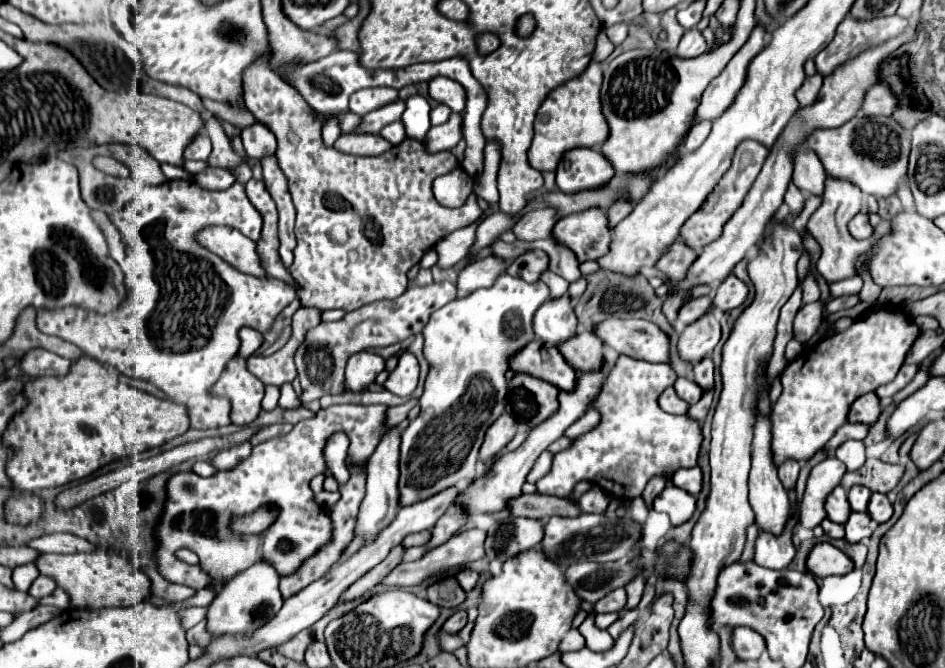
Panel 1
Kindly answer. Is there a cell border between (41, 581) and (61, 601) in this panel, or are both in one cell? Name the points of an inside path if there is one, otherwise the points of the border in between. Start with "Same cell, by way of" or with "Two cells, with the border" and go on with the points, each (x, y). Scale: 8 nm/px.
Two cells, with the border (38, 601), (40, 601), (40, 598), (45, 598), (46, 596), (49, 596), (50, 594), (52, 594), (52, 592), (54, 592), (55, 589), (57, 589)

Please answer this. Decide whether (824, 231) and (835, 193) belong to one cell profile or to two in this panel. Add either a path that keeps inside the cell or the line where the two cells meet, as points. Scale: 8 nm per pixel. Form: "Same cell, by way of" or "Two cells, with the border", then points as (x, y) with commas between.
Same cell, by way of (830, 212)

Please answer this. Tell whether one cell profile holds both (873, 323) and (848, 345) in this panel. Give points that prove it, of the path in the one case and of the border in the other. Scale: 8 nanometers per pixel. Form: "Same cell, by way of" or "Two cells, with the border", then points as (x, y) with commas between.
Same cell, by way of (853, 345)

